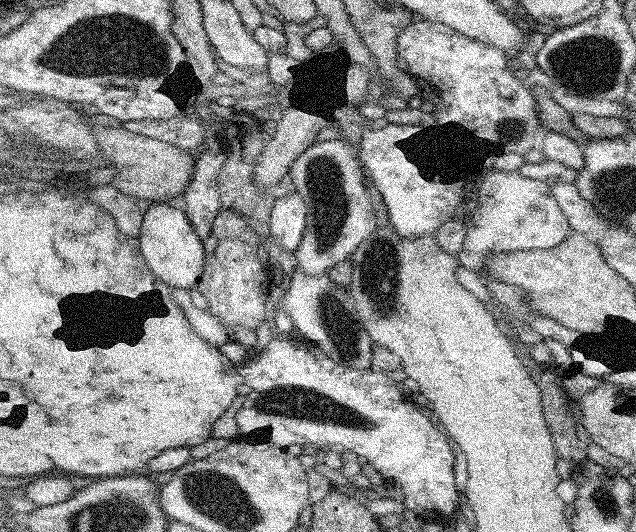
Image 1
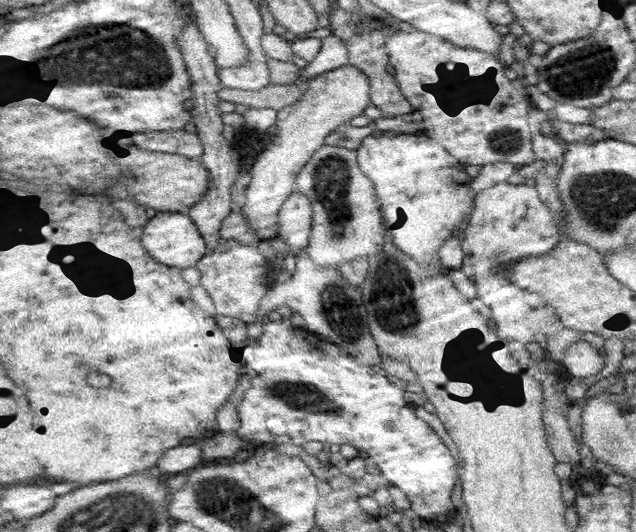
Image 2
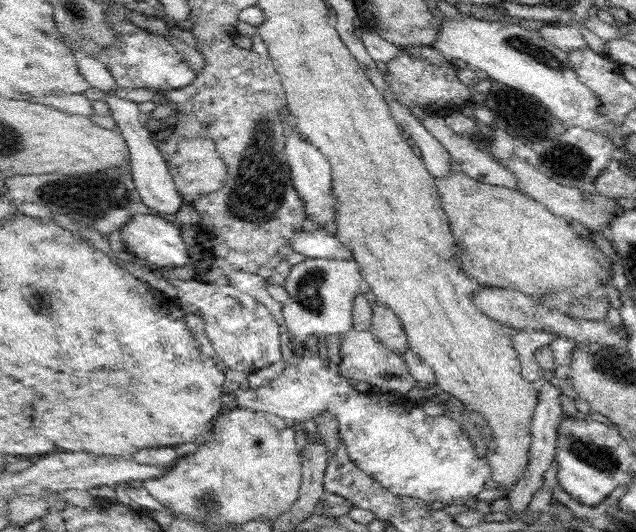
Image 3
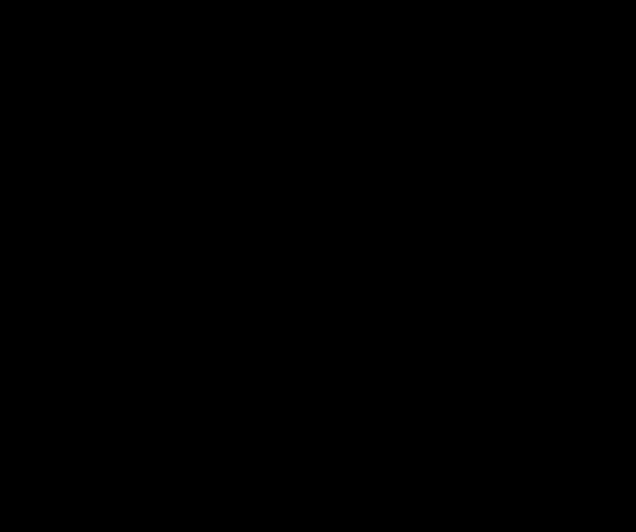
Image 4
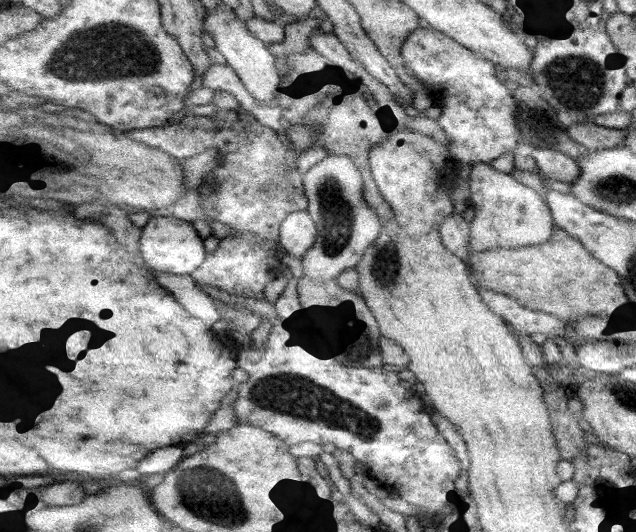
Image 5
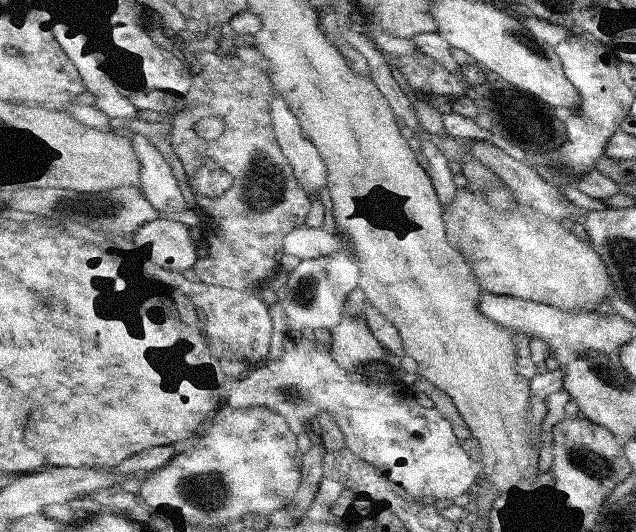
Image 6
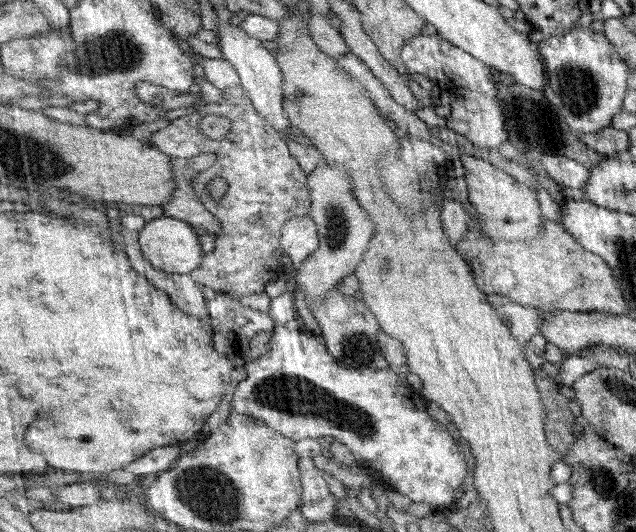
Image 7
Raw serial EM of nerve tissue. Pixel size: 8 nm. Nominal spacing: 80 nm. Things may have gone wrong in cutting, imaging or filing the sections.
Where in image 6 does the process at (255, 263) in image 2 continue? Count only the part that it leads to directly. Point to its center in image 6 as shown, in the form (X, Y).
(252, 220)

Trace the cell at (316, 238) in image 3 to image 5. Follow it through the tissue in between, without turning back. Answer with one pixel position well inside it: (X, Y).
(299, 233)

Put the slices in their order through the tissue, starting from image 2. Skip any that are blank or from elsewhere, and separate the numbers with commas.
2, 1, 5, 7, 6, 3

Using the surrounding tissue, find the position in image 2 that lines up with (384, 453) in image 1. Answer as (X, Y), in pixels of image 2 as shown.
(387, 455)

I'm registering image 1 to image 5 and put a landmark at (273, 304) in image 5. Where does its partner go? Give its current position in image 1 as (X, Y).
(270, 320)

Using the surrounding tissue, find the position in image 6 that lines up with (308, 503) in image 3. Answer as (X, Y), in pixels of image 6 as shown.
(310, 486)

